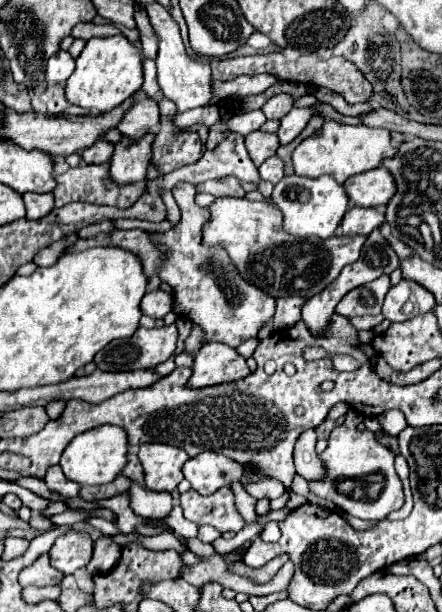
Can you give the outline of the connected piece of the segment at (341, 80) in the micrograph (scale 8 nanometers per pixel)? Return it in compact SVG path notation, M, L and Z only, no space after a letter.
M280 52L272 54L254 54L254 56L236 56L236 58L224 58L224 60L212 60L212 76L214 80L234 80L236 76L242 74L274 74L282 80L296 82L296 84L312 84L316 88L328 88L332 92L338 92L348 104L358 104L358 102L368 102L372 98L372 84L366 80L366 76L346 58L342 56L332 56L328 60L318 58L316 54L306 54L300 56L298 60L286 60Z

